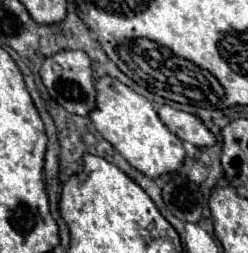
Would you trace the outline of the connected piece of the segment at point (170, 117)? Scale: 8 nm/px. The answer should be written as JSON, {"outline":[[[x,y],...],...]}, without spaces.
{"outline":[[[159,105],[157,115],[163,121],[163,125],[177,135],[181,141],[189,141],[195,147],[209,147],[215,143],[215,137],[211,131],[203,125],[203,121],[191,113],[173,109],[169,105]]]}

